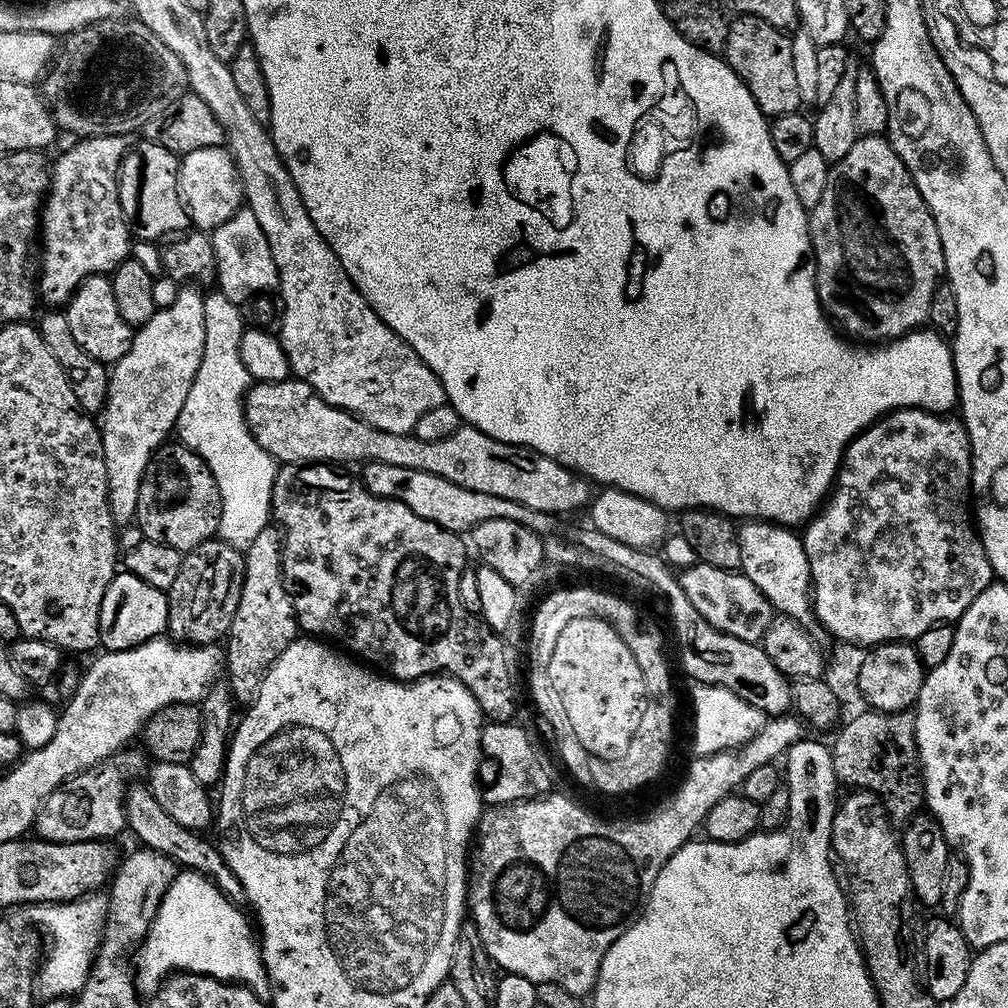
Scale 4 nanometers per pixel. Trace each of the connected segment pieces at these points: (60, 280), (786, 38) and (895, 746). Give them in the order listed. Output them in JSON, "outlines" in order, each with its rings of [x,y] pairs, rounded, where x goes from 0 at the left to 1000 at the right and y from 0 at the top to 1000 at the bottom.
{"outlines":[[[[84,135],[76,138],[75,143],[71,143],[60,156],[50,163],[50,182],[48,189],[44,195],[40,217],[38,219],[38,246],[44,251],[40,254],[40,274],[38,270],[38,294],[41,299],[44,298],[48,304],[63,304],[66,303],[67,297],[71,295],[72,290],[78,282],[85,277],[86,274],[101,274],[109,272],[120,262],[121,259],[128,257],[131,249],[131,241],[133,235],[130,226],[127,225],[125,216],[121,212],[121,200],[117,192],[117,185],[119,184],[119,162],[123,160],[123,154],[126,153],[129,143],[122,135]]],[[[734,16],[724,26],[716,56],[740,89],[744,89],[759,116],[784,113],[795,106],[792,80],[788,74],[786,36],[779,29],[764,26],[764,22],[751,16]]],[[[856,704],[846,714],[838,713],[828,727],[829,735],[823,738],[825,759],[830,775],[841,784],[865,786],[873,793],[882,811],[889,815],[900,815],[918,801],[917,776],[913,773],[909,748],[909,712],[904,705],[871,706]]]]}

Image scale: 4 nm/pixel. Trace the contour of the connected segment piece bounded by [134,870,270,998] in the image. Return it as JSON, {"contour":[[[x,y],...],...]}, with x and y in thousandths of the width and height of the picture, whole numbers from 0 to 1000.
{"contour":[[[176,864],[175,872],[165,883],[155,904],[155,910],[151,912],[149,923],[144,927],[134,945],[136,948],[133,971],[138,983],[150,986],[159,979],[168,965],[172,962],[182,962],[195,964],[197,968],[213,968],[216,972],[237,974],[249,980],[255,988],[265,989],[268,984],[266,964],[262,960],[262,951],[258,949],[258,938],[252,928],[251,918],[249,921],[245,911],[234,901],[237,900],[222,889],[220,883],[216,883],[214,876],[205,869],[201,869],[198,865]]]}

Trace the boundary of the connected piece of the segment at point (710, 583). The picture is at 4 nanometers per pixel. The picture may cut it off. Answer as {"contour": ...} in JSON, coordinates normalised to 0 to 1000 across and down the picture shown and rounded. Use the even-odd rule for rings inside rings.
{"contour":[[[691,558],[678,564],[673,574],[681,593],[685,593],[685,598],[688,600],[688,605],[692,605],[692,609],[696,609],[704,621],[727,628],[737,635],[757,636],[758,626],[760,621],[764,621],[768,605],[761,593],[748,581],[748,577],[744,577],[744,573],[733,566],[721,567]]]}

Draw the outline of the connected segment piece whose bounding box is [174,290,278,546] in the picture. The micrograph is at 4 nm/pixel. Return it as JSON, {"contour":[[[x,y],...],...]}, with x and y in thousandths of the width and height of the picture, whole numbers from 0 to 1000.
{"contour":[[[210,288],[210,291],[207,289],[203,293],[202,311],[204,312],[204,343],[200,347],[200,363],[196,363],[196,371],[192,371],[188,391],[185,391],[185,399],[181,399],[181,411],[177,411],[173,429],[178,439],[194,449],[206,464],[206,471],[220,498],[217,535],[225,540],[244,542],[252,538],[252,533],[260,525],[267,523],[270,483],[276,460],[268,450],[264,450],[264,446],[260,446],[260,442],[256,442],[242,417],[242,394],[246,392],[251,375],[244,367],[244,363],[240,363],[238,340],[244,318],[239,303],[224,296],[224,292],[220,292],[217,288]]]}

